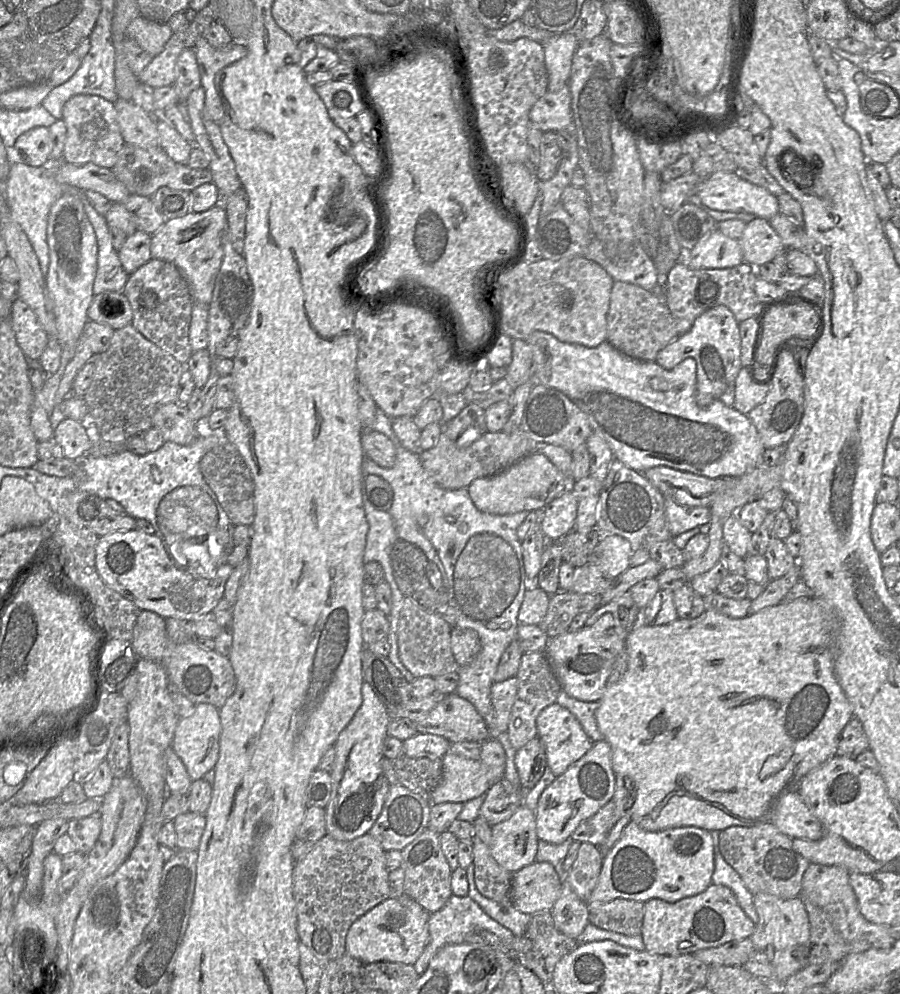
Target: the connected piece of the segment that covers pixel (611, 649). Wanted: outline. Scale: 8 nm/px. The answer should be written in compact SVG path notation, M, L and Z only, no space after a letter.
M611 614L603 615L592 626L568 631L549 639L545 653L549 665L561 684L562 691L584 702L601 699L619 656L626 652L626 638L631 628L625 628Z

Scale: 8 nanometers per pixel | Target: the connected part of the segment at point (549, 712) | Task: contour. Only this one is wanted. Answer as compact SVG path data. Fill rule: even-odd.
M554 703L541 711L536 720L547 766L555 776L585 755L593 743L576 717L565 707Z

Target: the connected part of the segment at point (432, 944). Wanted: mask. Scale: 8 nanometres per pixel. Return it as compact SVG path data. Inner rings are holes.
M451 895L445 905L437 912L430 915L429 921L429 941L425 949L417 961L413 964L417 974L421 976L427 969L431 958L443 946L448 944L462 944L465 943L465 937L474 931L485 930L495 935L500 944L504 948L509 948L511 951L511 943L515 936L514 934L500 923L487 915L483 909L470 897L458 897Z

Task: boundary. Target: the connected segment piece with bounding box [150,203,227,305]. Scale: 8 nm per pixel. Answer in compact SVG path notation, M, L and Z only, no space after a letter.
M221 203L207 211L166 221L151 235L151 257L173 264L186 280L194 303L209 305L217 274L223 260L222 232L227 227L226 211Z

